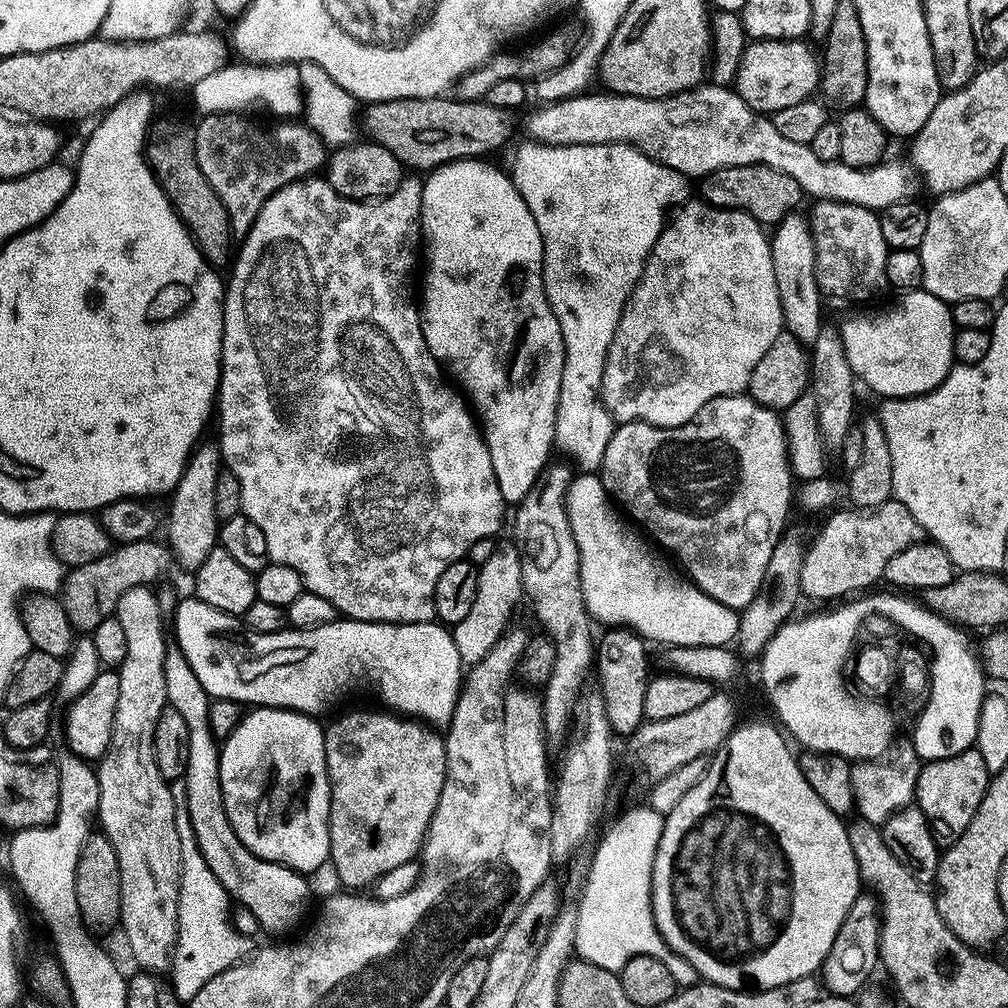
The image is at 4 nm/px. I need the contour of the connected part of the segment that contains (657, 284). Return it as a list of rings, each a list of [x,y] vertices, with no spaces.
[[[689,203],[681,207],[669,219],[664,233],[658,238],[652,256],[644,267],[644,276],[640,285],[632,293],[624,317],[616,331],[616,337],[610,348],[604,375],[602,399],[604,407],[612,414],[612,419],[620,424],[652,424],[656,428],[677,428],[689,424],[710,402],[727,396],[738,396],[749,391],[754,370],[770,354],[774,342],[785,335],[786,327],[782,298],[779,296],[778,278],[775,277],[775,260],[772,257],[772,240],[766,234],[765,225],[757,222],[745,212],[729,212],[726,208],[710,208],[703,203]]]

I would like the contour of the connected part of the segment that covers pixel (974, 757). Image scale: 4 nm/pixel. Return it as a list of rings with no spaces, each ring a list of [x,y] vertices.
[[[975,750],[963,752],[954,758],[933,760],[925,763],[923,767],[916,776],[915,807],[928,815],[929,821],[935,825],[941,837],[944,835],[955,838],[962,835],[970,822],[974,822],[988,793],[990,777],[982,754]]]

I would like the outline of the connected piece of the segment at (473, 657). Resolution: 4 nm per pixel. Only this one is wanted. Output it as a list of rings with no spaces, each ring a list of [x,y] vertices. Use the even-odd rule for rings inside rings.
[[[514,542],[501,543],[494,557],[480,568],[478,595],[469,617],[455,625],[452,632],[465,667],[473,668],[479,665],[491,654],[501,638],[507,635],[511,627],[509,624],[525,594],[520,549]]]

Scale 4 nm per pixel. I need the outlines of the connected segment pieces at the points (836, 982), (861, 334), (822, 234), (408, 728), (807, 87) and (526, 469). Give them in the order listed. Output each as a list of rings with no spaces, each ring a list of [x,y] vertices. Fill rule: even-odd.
[[[862,894],[854,902],[846,922],[842,922],[842,930],[838,930],[838,938],[830,954],[824,959],[822,984],[831,995],[856,998],[869,987],[868,979],[875,974],[876,968],[878,970],[881,967],[880,932],[880,901],[875,895]]]
[[[917,290],[903,297],[897,308],[880,312],[877,316],[856,316],[842,327],[842,335],[849,364],[855,377],[883,399],[912,399],[927,396],[944,384],[956,366],[956,334],[958,325],[952,321],[953,309],[934,294]],[[944,352],[950,352],[955,360],[944,360]]]
[[[825,200],[815,205],[816,209],[810,213],[810,223],[812,225],[812,232],[816,236],[817,246],[817,266],[819,268],[819,282],[820,291],[825,297],[837,296],[840,300],[849,300],[852,304],[868,304],[871,300],[876,300],[884,291],[889,291],[890,285],[888,283],[888,254],[889,247],[886,238],[882,234],[882,222],[879,215],[873,209],[863,208],[857,204],[839,204],[836,200]]]
[[[388,710],[380,712],[348,712],[340,716],[332,725],[327,725],[324,733],[326,742],[326,766],[332,787],[332,809],[330,810],[330,842],[332,843],[331,867],[336,867],[336,876],[345,884],[348,890],[364,890],[371,884],[379,882],[383,876],[404,868],[412,859],[421,855],[424,841],[428,839],[428,831],[432,829],[432,819],[438,810],[438,802],[442,798],[442,790],[446,782],[446,740],[439,731],[433,730],[423,722],[393,714]]]
[[[756,42],[744,51],[740,63],[738,88],[741,93],[760,92],[765,88],[772,101],[769,102],[767,111],[775,114],[789,106],[798,106],[806,98],[817,95],[822,84],[822,64],[807,48],[804,42]],[[816,92],[816,95],[814,95]]]
[[[480,158],[457,160],[454,164],[445,164],[444,167],[437,168],[435,172],[427,177],[424,184],[422,222],[420,223],[422,240],[426,245],[426,268],[428,264],[428,285],[425,288],[423,285],[422,288],[422,315],[424,317],[426,346],[430,346],[434,358],[441,366],[447,369],[451,375],[453,372],[460,379],[461,385],[459,384],[459,387],[466,393],[467,399],[474,405],[475,411],[482,421],[484,439],[488,441],[490,458],[494,462],[494,470],[502,494],[505,498],[512,498],[512,496],[523,498],[533,495],[535,488],[532,487],[536,483],[538,483],[537,485],[541,483],[542,473],[549,467],[548,459],[552,456],[552,448],[554,452],[557,447],[556,415],[560,409],[562,378],[566,370],[568,354],[564,335],[562,334],[562,326],[558,322],[546,294],[546,286],[544,285],[544,243],[542,242],[542,234],[538,230],[538,222],[534,222],[534,214],[530,214],[520,190],[515,188],[513,177],[507,171],[506,173],[499,172],[494,165],[488,163],[492,162],[485,162]]]

